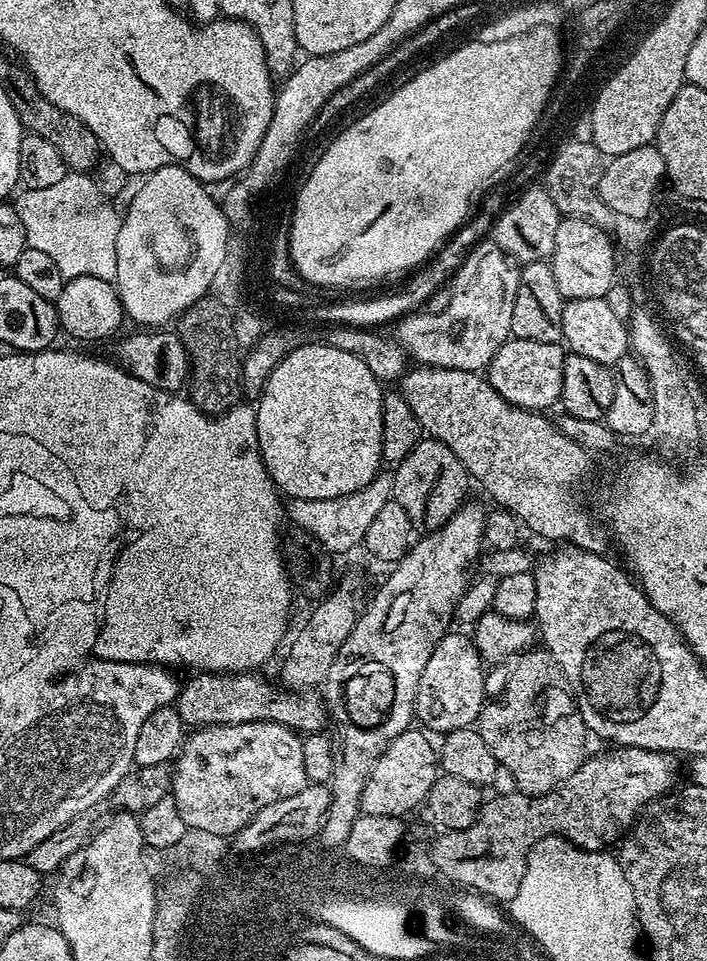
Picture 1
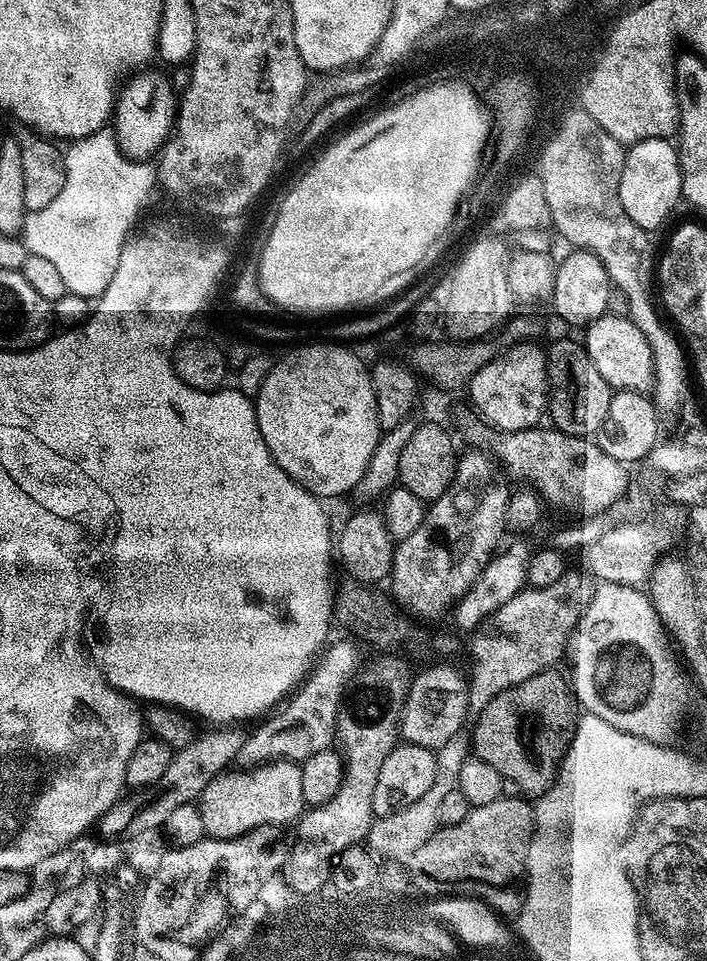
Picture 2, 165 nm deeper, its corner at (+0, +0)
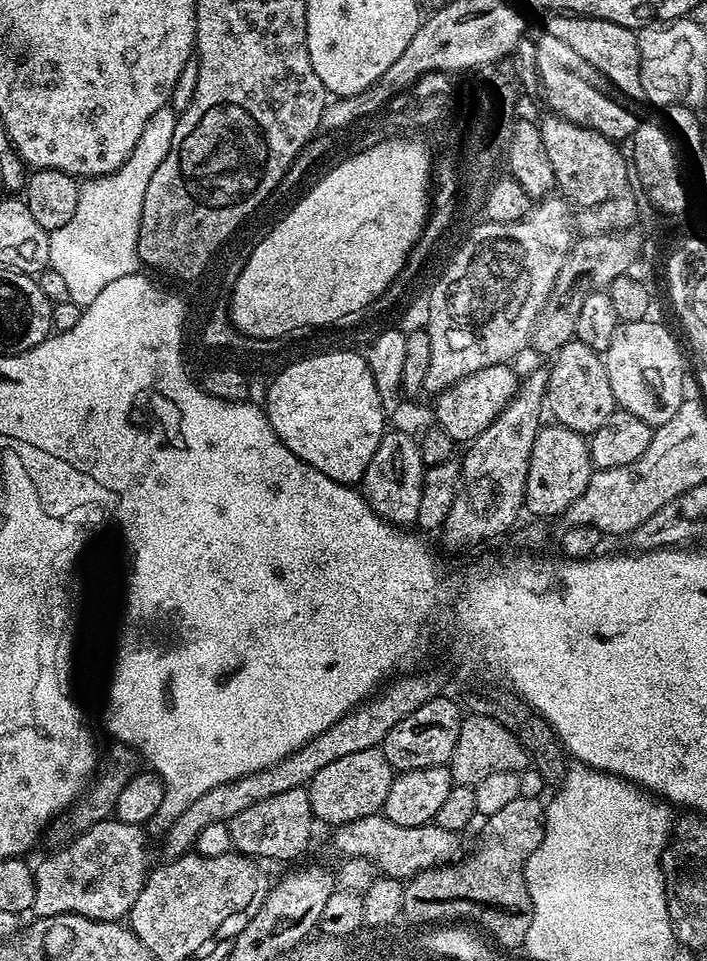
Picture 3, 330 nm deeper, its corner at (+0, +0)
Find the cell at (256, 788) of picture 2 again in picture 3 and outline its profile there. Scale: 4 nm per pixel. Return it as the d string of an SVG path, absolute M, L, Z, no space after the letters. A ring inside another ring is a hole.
M307 787L286 790L286 794L274 794L272 798L260 800L254 806L242 810L234 819L227 821L233 849L243 856L255 858L260 862L294 859L307 846L308 839L312 836L312 824L314 825L314 817Z

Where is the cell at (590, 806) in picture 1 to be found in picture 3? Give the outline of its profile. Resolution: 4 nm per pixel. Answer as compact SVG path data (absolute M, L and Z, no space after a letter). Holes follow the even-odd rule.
M519 796L514 802L509 802L498 814L487 817L483 821L484 829L480 832L480 841L476 849L469 856L461 855L455 862L447 862L436 868L438 874L438 896L444 896L446 892L442 886L454 886L454 896L466 896L486 902L498 902L500 906L516 906L516 908L528 908L532 901L528 893L528 887L524 882L524 863L530 858L530 854L542 842L544 837L544 814L546 811L539 799Z

